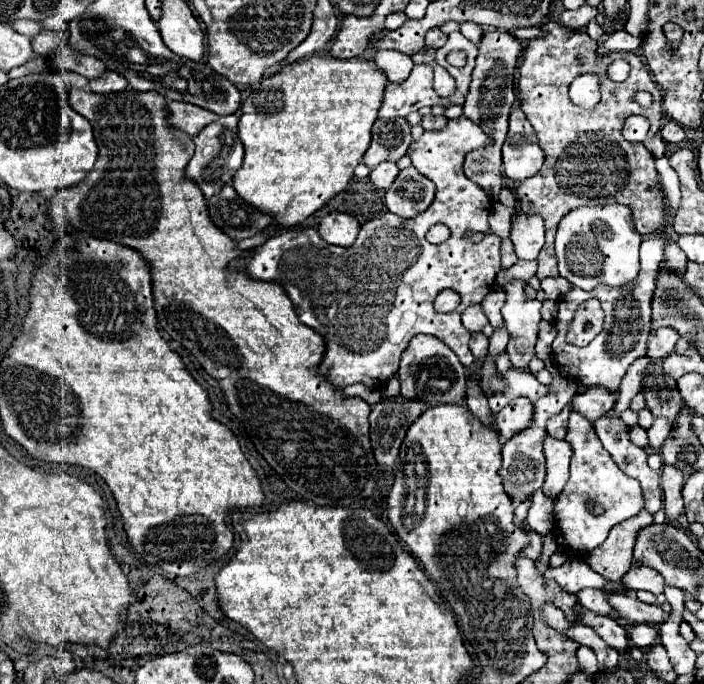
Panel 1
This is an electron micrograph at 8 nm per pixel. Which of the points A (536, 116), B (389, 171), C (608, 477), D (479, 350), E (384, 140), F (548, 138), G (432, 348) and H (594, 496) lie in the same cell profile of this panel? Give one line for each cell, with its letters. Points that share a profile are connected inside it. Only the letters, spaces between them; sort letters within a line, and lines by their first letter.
A F
B
C H
D
E
G

